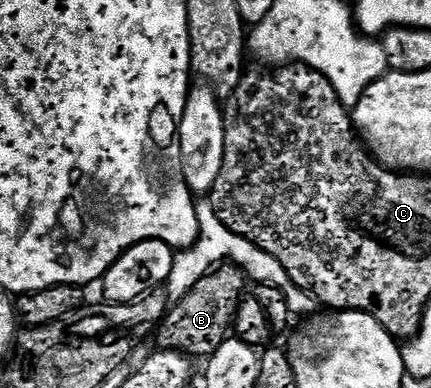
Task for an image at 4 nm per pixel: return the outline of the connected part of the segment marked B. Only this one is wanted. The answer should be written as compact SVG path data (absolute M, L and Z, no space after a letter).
M220 264L207 274L189 293L168 309L162 322L158 323L158 349L177 350L180 354L206 359L221 348L229 338L238 316L239 306L245 297L243 289L249 286L249 279L238 266L234 264Z

